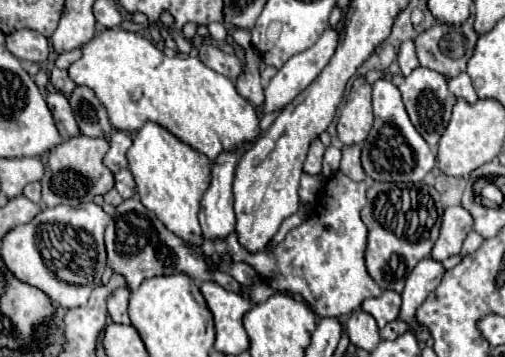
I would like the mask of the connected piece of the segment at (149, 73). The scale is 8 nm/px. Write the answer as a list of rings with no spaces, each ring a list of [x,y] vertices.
[[[121,28],[99,32],[81,46],[81,58],[69,66],[69,78],[95,92],[117,130],[139,130],[151,120],[163,124],[209,160],[215,160],[223,148],[235,148],[247,136],[259,136],[255,108],[239,96],[229,78],[207,68],[197,56],[167,56],[137,32]]]

